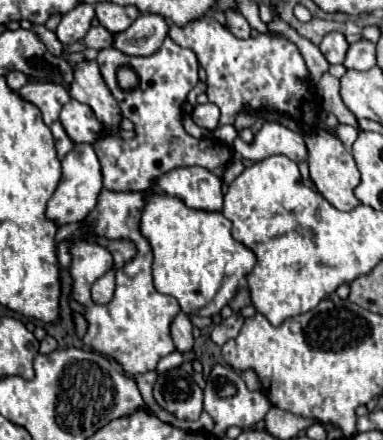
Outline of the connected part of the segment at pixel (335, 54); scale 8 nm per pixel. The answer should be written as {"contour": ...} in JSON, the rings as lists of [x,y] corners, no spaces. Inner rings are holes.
{"contour":[[[328,33],[320,43],[320,51],[328,59],[328,63],[332,63],[332,65],[344,63],[344,57],[348,51],[348,41],[346,41],[344,33]]]}

